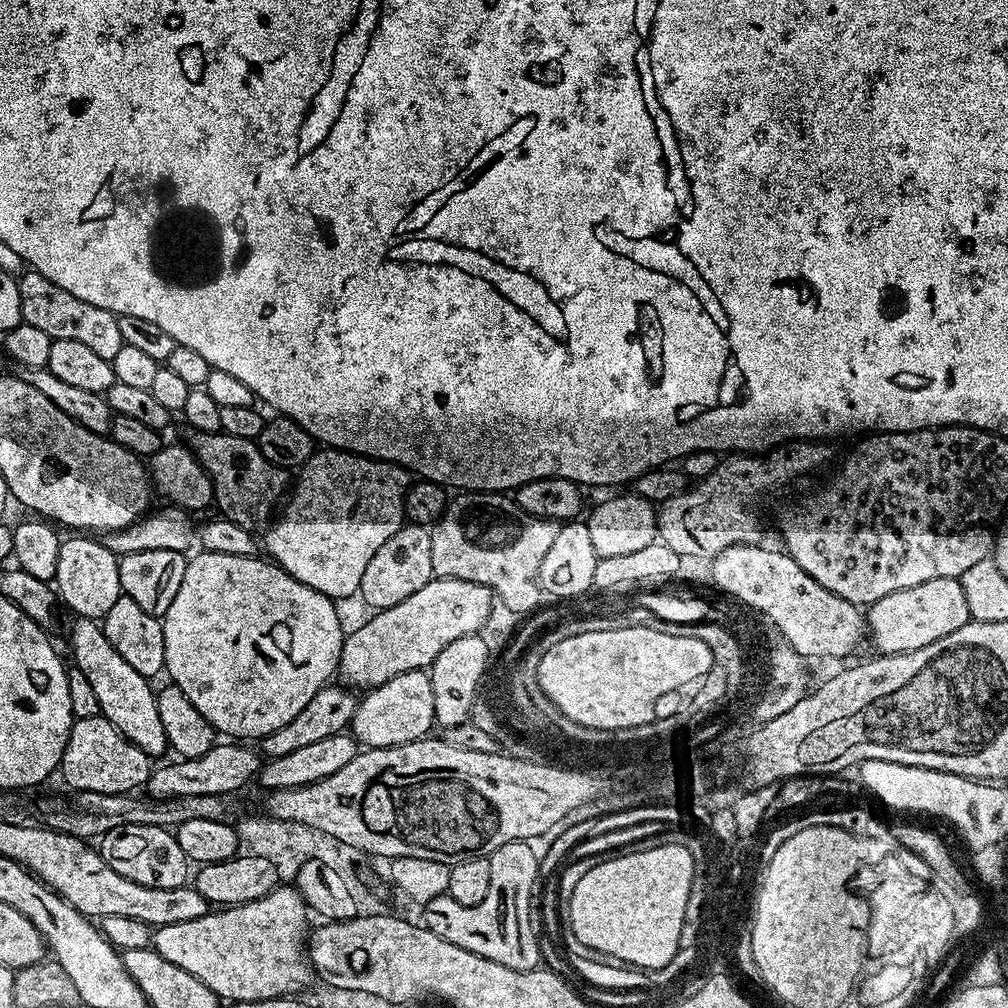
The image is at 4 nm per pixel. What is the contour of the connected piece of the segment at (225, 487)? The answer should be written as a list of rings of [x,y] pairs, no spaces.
[[[189,431],[187,435],[187,447],[192,449],[196,461],[203,466],[210,478],[215,507],[220,507],[219,515],[230,522],[238,522],[238,526],[249,530],[267,525],[289,491],[289,469],[264,458],[257,441],[234,438],[234,434],[222,431]]]

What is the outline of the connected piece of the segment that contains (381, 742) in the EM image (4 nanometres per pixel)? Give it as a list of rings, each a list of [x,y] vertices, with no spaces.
[[[427,671],[398,674],[394,678],[390,678],[390,682],[379,684],[376,688],[371,689],[365,696],[368,697],[357,703],[356,713],[350,725],[351,735],[355,736],[364,748],[389,748],[406,742],[422,740],[431,733],[428,731],[436,724],[434,686],[431,675]]]

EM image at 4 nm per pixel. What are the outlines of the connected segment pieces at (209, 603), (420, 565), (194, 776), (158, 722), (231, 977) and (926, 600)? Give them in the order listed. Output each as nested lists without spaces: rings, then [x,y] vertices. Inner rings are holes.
[[[203,550],[197,553],[196,557],[193,555],[189,559],[186,574],[182,577],[182,586],[178,586],[178,595],[174,598],[174,602],[170,602],[170,610],[166,610],[162,618],[164,645],[166,646],[166,658],[164,659],[166,676],[172,679],[169,681],[175,687],[182,690],[182,694],[186,694],[186,698],[190,698],[190,702],[194,702],[194,706],[198,706],[198,714],[202,714],[202,718],[209,720],[217,733],[224,735],[225,732],[228,735],[225,737],[248,738],[244,736],[253,736],[253,738],[259,738],[274,730],[282,730],[282,726],[289,724],[298,714],[298,710],[302,710],[302,706],[306,706],[306,702],[310,702],[310,698],[314,698],[314,694],[318,694],[318,690],[331,681],[328,679],[337,675],[346,635],[346,628],[340,625],[340,616],[336,613],[337,605],[329,596],[318,594],[318,590],[310,590],[310,586],[290,578],[290,574],[281,570],[279,564],[269,562],[267,559],[264,561],[256,556],[235,556]]]
[[[405,523],[393,536],[383,544],[370,558],[365,572],[362,573],[362,582],[358,593],[359,599],[369,604],[369,609],[379,610],[398,606],[398,602],[406,602],[410,594],[418,594],[422,586],[433,580],[434,566],[430,559],[431,531],[422,524]]]
[[[217,742],[206,754],[198,758],[177,759],[177,764],[153,767],[146,792],[153,800],[183,798],[186,795],[232,795],[239,793],[248,783],[257,779],[262,757],[255,747],[247,748],[244,742]]]
[[[73,619],[72,624],[72,661],[71,663],[90,682],[94,694],[98,694],[100,715],[105,716],[127,740],[138,746],[145,754],[159,758],[169,751],[166,730],[162,727],[162,717],[158,714],[156,692],[151,688],[149,677],[138,674],[122,659],[118,650],[110,646],[103,627],[95,620]]]
[[[278,886],[266,898],[209,910],[194,922],[174,922],[156,928],[151,947],[166,962],[182,966],[198,982],[210,986],[221,1001],[292,998],[314,981],[309,959],[310,909],[292,886]]]
[[[934,578],[934,582],[922,582],[922,586],[910,586],[910,590],[898,590],[878,598],[878,602],[867,605],[866,632],[872,636],[872,644],[877,653],[893,656],[896,652],[918,650],[954,634],[968,624],[970,617],[966,598],[962,595],[959,579]]]

